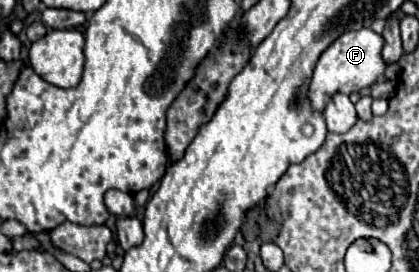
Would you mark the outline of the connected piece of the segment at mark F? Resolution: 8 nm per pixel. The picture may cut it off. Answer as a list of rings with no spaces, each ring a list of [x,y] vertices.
[[[372,28],[350,30],[350,32],[344,32],[338,40],[334,40],[322,52],[322,56],[314,68],[314,76],[312,76],[310,92],[308,92],[312,106],[318,112],[322,112],[324,104],[328,102],[328,96],[334,96],[336,92],[342,92],[342,94],[360,92],[362,88],[378,82],[386,70],[386,62],[382,58],[382,48],[384,48],[384,38],[380,34],[376,34]]]

